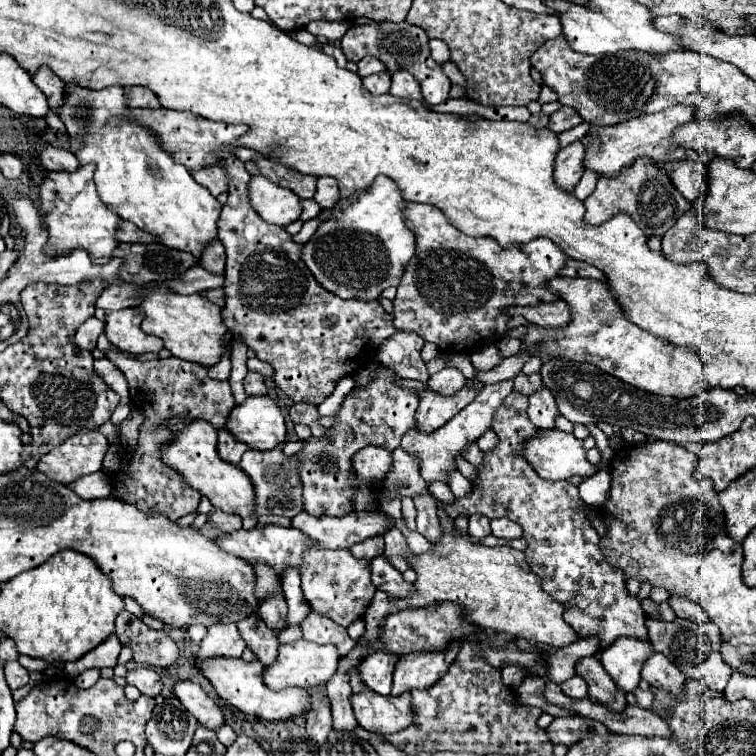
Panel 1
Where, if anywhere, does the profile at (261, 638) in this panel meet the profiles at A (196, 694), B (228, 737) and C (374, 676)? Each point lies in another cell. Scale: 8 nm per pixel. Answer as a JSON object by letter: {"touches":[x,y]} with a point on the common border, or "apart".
{"A":"apart","B":"apart","C":"apart"}

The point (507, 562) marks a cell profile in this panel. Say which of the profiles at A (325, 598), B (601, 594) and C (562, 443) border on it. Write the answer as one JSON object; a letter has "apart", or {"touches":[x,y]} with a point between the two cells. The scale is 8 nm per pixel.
{"A":{"touches":[369,602]},"B":{"touches":[550,594]},"C":"apart"}

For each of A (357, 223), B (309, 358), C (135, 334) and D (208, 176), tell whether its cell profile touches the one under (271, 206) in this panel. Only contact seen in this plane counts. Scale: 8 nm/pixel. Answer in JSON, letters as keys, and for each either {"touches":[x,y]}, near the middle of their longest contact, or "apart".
{"A":"apart","B":{"touches":[257,211]},"C":"apart","D":"apart"}

